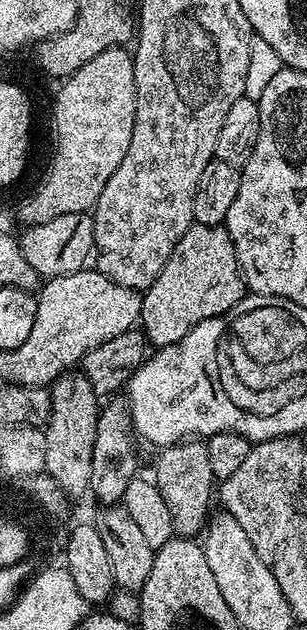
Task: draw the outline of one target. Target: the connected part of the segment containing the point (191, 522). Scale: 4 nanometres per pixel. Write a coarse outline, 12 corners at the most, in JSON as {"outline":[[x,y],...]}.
{"outline":[[206,442],[159,453],[152,480],[175,534],[201,534],[216,485]]}

